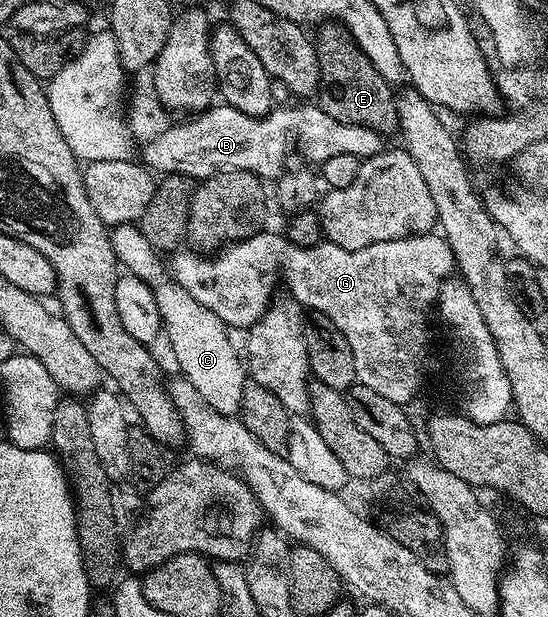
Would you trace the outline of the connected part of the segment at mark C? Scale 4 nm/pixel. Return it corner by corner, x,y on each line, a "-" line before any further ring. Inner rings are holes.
136,224
116,225
110,234
116,262
126,272
137,275
153,289
163,323
162,332
176,352
182,376
193,383
198,394
219,414
236,416
240,409
241,391
247,380
247,371
240,354
238,357
229,339
231,333
228,326
215,312
209,311
193,299
180,284
172,281
168,268
158,259
158,252
140,234

